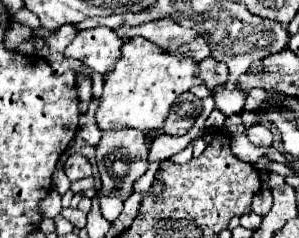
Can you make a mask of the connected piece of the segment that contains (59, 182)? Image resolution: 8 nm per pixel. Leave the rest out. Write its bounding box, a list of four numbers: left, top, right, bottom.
[53,166,71,194]

